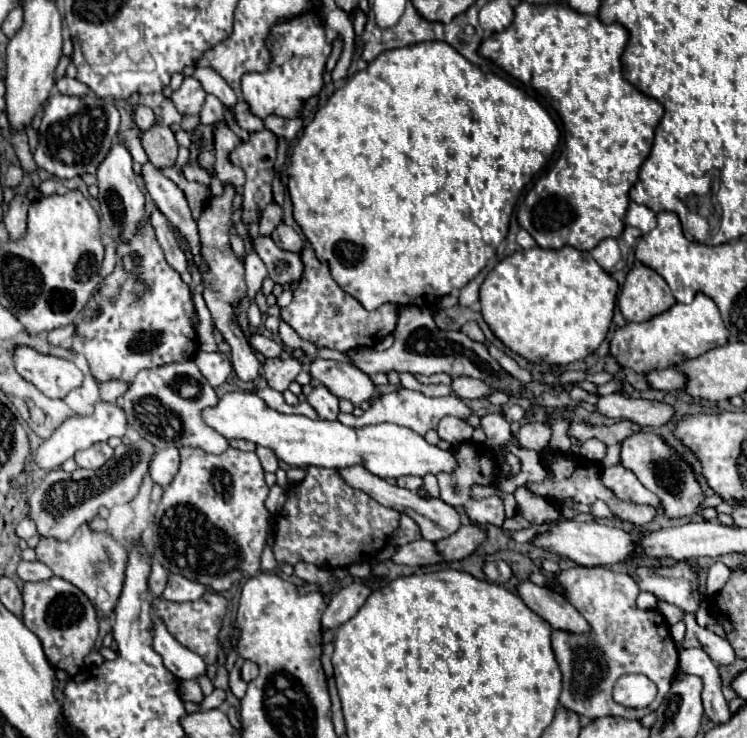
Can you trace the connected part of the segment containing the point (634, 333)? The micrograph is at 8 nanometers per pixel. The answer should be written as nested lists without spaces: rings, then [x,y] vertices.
[[[696,294],[692,304],[678,302],[656,318],[640,324],[628,322],[624,328],[618,328],[610,340],[610,354],[620,362],[620,366],[628,366],[638,374],[644,374],[656,368],[670,368],[674,364],[674,356],[696,358],[710,348],[726,344],[728,336],[730,334],[720,318],[718,306],[708,296]]]

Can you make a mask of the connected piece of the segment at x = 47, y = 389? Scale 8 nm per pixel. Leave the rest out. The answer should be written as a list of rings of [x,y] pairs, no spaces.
[[[30,346],[14,348],[14,366],[24,380],[34,384],[48,398],[64,398],[72,388],[78,388],[84,378],[72,360],[42,354]]]

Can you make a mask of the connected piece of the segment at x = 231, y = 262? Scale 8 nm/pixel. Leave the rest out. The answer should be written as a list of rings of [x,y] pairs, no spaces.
[[[226,184],[226,192],[220,198],[212,198],[206,206],[204,212],[198,220],[198,230],[200,230],[200,240],[202,240],[202,256],[206,258],[210,272],[202,274],[202,282],[204,282],[204,300],[206,306],[212,314],[214,326],[222,332],[222,336],[226,338],[226,342],[232,348],[232,368],[236,372],[236,376],[242,382],[254,382],[260,374],[260,362],[256,358],[256,354],[252,352],[240,324],[238,318],[234,314],[234,304],[246,296],[246,282],[244,282],[244,262],[238,260],[232,254],[230,242],[228,242],[228,228],[230,228],[230,216],[232,216],[232,196],[234,196],[234,188]]]

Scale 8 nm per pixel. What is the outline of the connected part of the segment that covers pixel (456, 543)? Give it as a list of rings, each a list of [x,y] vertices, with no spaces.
[[[468,524],[468,526],[460,526],[460,530],[452,534],[452,538],[440,540],[438,550],[444,554],[448,562],[456,562],[470,556],[484,540],[486,540],[486,532],[476,524]]]

